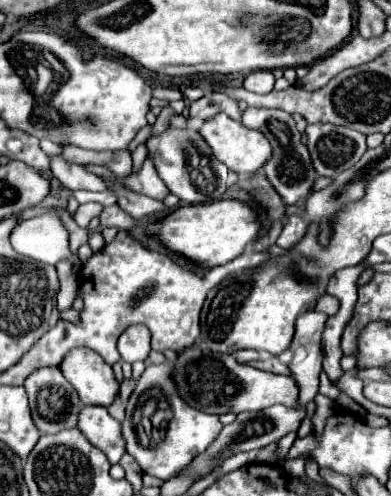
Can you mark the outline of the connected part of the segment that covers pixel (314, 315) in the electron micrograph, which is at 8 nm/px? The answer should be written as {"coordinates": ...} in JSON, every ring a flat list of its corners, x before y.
{"coordinates":[[304,312,296,320,296,334,290,344,294,352,288,364,294,380,300,388,300,402,310,402,318,394,318,376,322,372,322,332,328,314,324,312]]}

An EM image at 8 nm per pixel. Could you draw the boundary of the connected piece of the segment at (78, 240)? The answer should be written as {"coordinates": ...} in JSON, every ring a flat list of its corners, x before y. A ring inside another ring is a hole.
{"coordinates":[[58,208,58,214,60,214,60,218,62,218,62,223,65,228,68,228,68,232,70,232,70,248,72,248,72,252,76,252,82,244,88,242,90,232,88,232,86,228,80,228,80,226,72,220,72,217,66,209]]}

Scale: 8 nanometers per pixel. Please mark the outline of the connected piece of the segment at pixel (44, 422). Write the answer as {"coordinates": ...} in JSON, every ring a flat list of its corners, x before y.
{"coordinates":[[48,366,48,368,36,370,34,374,30,374,26,378,24,388,30,398,32,420,34,420,36,428,40,430,40,434,58,434,60,430,76,428,78,414,84,404,80,402,80,398,76,398,76,390,72,390,72,386,68,386,68,380,64,378,64,374,60,374,58,366]]}

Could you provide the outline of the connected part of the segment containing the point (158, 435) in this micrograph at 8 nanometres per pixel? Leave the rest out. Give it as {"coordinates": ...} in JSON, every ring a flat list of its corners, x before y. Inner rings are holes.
{"coordinates":[[164,362,158,366,148,366,140,376,128,406,126,420,122,422,122,434,126,440,126,450,136,458,142,472,168,480,172,474,186,468,192,458,204,452,222,424,218,416,204,414,200,410,192,410,180,394,176,394,176,386,172,386,172,364]]}

